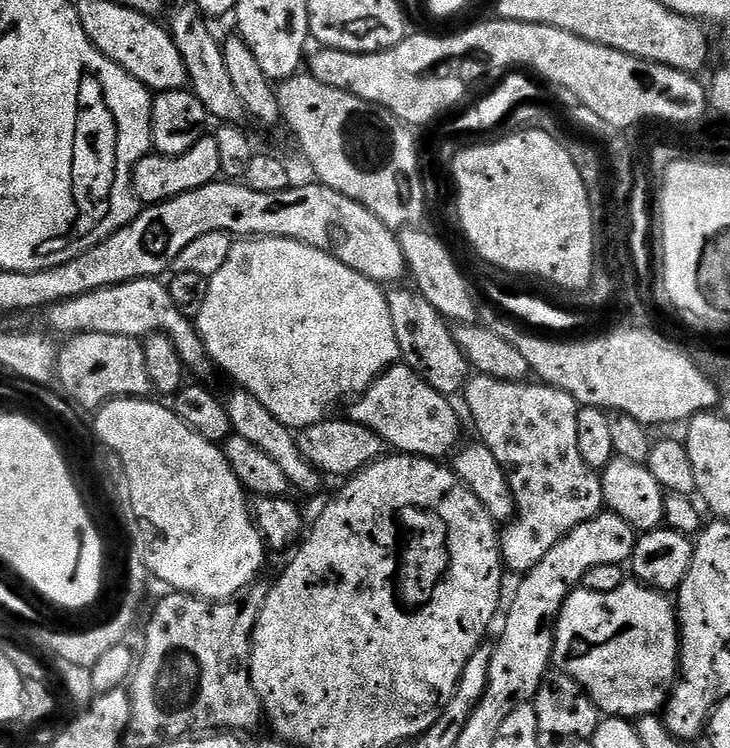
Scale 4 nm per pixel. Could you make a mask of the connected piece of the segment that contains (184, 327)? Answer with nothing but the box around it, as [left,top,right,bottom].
[46,279,214,376]

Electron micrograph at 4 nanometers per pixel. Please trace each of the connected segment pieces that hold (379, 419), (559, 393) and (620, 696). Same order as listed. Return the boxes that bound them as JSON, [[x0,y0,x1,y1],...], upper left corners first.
[[346,362,462,461],[462,374,605,574],[553,578,680,718]]

